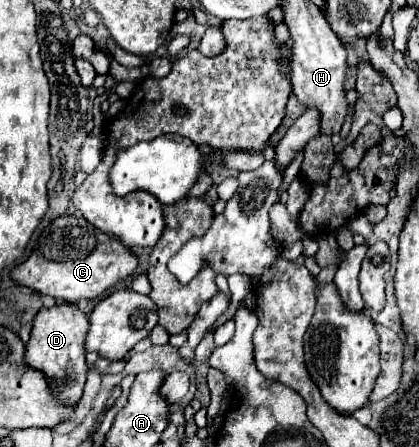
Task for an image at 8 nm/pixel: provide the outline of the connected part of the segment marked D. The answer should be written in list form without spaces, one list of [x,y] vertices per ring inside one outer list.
[[[56,303],[54,307],[42,307],[34,317],[30,341],[26,343],[26,363],[46,373],[52,391],[68,403],[83,395],[87,377],[85,338],[88,333],[88,315],[74,303]]]

